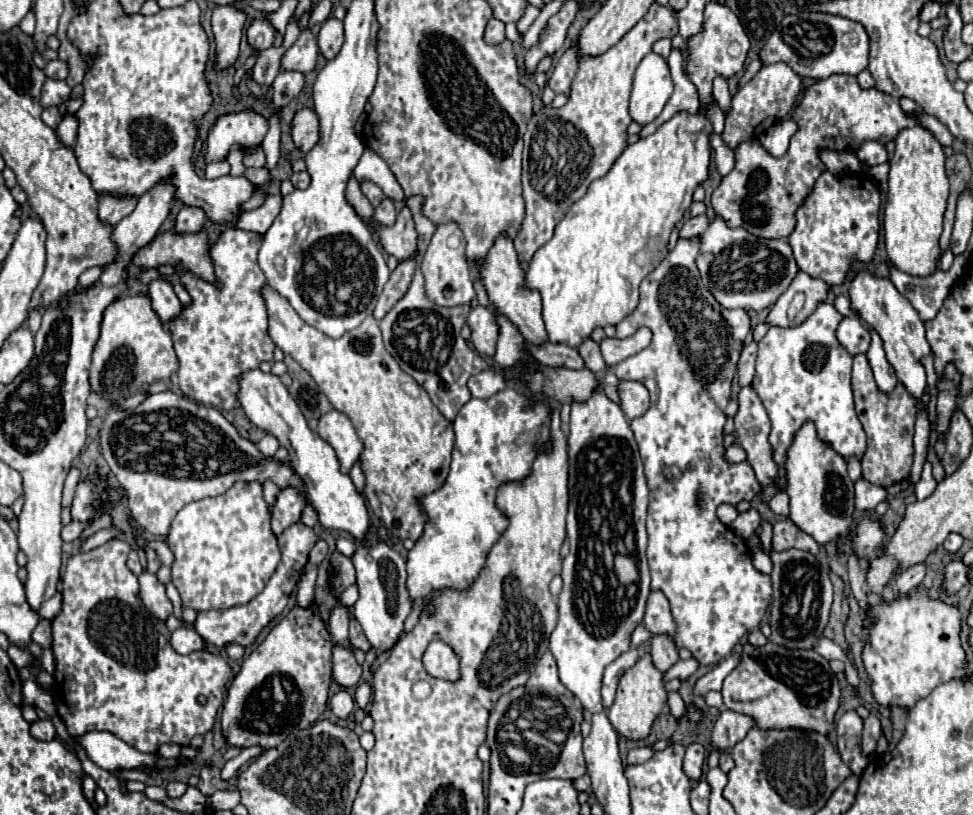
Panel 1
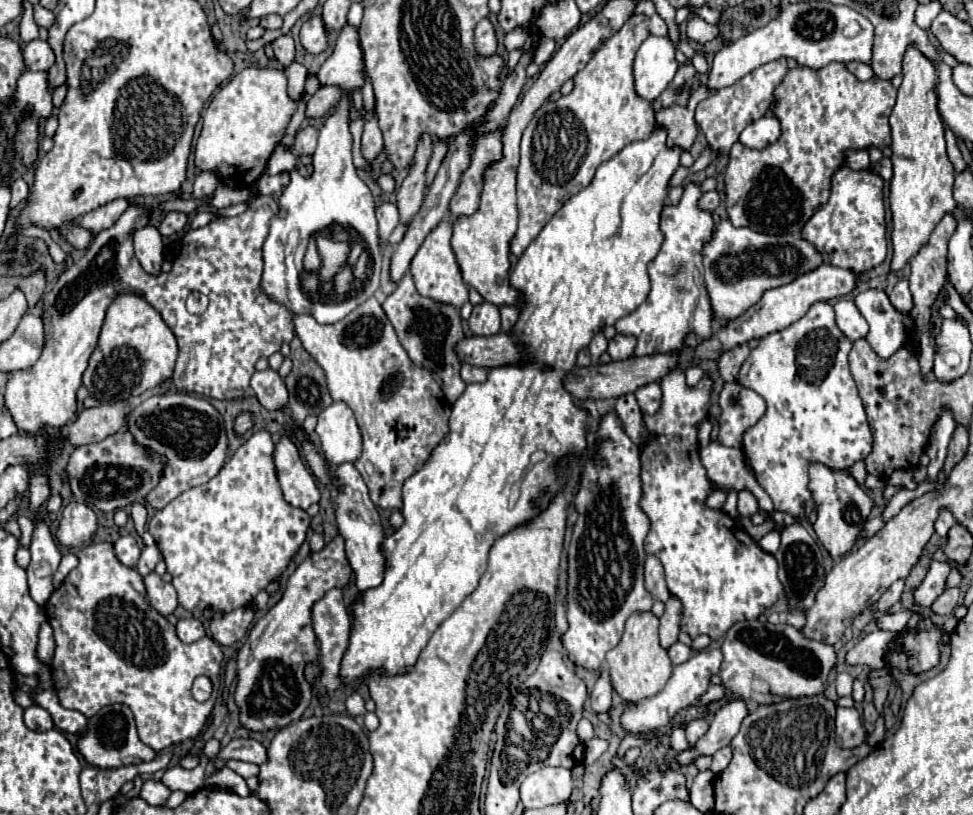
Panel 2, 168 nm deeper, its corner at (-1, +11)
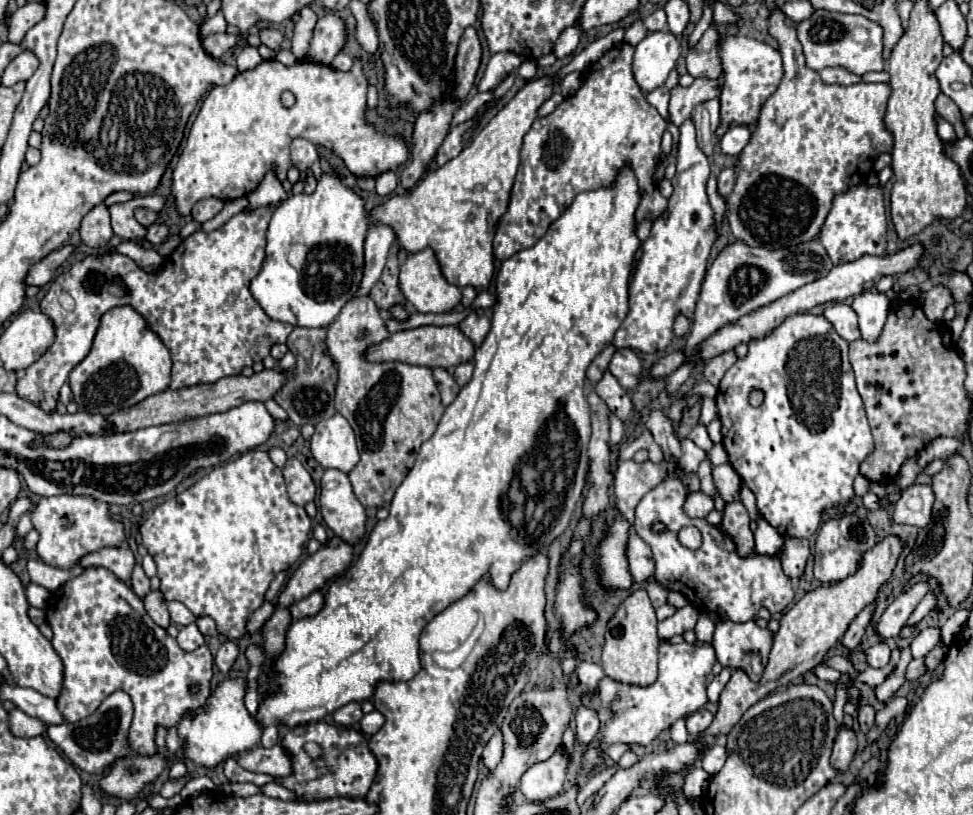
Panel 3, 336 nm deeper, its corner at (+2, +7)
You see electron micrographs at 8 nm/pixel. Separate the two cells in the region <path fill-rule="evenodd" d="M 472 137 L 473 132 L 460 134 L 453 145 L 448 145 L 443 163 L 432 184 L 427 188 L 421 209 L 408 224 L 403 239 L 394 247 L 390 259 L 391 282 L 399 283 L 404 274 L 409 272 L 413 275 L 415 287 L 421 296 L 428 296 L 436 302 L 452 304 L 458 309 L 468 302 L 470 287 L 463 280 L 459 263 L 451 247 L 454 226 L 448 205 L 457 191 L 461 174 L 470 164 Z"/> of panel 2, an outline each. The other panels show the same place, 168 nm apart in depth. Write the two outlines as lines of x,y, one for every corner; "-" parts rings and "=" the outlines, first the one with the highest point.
473,132
460,134
460,136
457,136
455,142
453,142
453,145
448,145
443,163
441,163
441,167
439,167
432,184
427,188
421,209
419,209
417,215
413,217
412,222
408,224
407,230
405,231
405,235
403,235
400,244
394,247
394,252
390,259
389,274
391,282
399,283
404,274
410,271
413,257
417,254
419,247
421,247
421,244
423,244
425,237
428,236
429,232
431,232
433,228
436,228
439,222
451,219
448,205
451,201
451,197
453,197
455,191
457,191
461,174
470,164
472,137
=
446,219
439,222
437,227
433,228
425,237
425,241
413,257
409,273
413,275
415,287
421,296
428,296
436,302
452,304
460,309
463,304
468,302
470,287
463,280
459,263
453,253
453,247
451,247
453,231
453,220

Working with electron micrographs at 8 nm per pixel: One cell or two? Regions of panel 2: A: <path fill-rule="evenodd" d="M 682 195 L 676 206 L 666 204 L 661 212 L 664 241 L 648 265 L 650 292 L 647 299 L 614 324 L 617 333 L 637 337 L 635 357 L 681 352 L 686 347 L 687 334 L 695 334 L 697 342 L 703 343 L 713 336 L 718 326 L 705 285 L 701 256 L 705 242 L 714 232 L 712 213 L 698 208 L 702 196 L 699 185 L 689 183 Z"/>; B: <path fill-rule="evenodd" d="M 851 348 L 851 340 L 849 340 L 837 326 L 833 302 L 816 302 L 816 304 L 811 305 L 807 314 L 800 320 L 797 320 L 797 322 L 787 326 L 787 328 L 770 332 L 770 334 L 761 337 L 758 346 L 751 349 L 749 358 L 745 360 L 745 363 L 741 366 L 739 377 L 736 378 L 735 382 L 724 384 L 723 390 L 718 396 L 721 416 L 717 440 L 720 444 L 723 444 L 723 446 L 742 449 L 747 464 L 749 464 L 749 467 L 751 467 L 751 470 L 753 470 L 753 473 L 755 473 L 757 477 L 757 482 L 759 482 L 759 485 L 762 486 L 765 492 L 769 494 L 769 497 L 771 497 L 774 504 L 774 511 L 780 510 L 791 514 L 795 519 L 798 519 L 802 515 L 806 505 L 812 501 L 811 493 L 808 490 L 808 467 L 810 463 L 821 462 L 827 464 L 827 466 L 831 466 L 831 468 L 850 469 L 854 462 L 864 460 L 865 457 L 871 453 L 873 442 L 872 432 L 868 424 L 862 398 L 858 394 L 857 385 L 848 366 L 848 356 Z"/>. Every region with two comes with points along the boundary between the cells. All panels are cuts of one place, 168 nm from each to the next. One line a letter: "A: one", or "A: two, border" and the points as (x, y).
A: one
B: two, border (736, 381), (756, 391), (766, 405), (765, 411), (760, 418), (744, 432), (742, 448)

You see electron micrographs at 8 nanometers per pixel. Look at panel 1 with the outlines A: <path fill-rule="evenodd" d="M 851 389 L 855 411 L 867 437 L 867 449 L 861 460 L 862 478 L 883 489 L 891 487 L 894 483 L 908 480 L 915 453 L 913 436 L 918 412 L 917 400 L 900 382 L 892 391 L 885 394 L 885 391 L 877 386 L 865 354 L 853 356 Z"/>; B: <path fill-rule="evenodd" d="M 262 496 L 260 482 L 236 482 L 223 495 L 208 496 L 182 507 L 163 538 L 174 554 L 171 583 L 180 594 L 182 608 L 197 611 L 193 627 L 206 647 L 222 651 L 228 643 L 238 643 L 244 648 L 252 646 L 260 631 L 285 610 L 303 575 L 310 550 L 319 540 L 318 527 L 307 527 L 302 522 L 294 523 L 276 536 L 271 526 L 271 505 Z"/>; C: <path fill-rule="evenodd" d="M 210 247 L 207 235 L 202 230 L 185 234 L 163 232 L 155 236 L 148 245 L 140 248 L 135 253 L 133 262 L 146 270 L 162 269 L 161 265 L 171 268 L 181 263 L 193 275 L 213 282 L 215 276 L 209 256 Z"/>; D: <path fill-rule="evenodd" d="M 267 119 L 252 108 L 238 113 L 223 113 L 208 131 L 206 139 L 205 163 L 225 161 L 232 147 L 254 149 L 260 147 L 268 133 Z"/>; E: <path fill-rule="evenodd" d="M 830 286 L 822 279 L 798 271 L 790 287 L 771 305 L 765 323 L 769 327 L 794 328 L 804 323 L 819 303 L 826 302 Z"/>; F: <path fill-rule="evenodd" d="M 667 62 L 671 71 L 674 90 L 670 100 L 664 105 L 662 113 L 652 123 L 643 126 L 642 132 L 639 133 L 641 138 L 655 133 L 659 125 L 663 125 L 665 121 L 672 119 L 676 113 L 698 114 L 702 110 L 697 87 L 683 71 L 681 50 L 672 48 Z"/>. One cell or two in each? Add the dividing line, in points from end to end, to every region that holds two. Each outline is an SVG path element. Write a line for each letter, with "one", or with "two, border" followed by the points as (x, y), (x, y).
A: one
B: two, border (277, 536), (279, 561), (258, 594), (238, 606), (197, 612)
C: one
D: one
E: one
F: one

